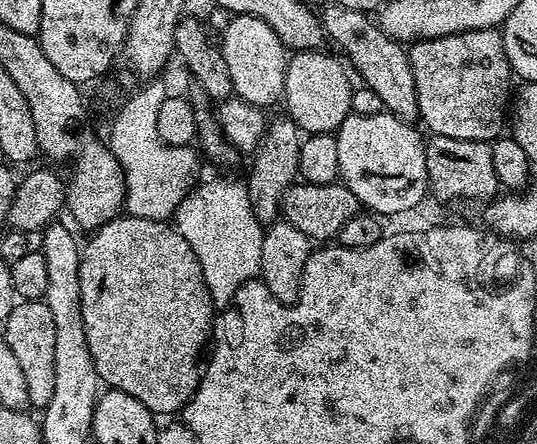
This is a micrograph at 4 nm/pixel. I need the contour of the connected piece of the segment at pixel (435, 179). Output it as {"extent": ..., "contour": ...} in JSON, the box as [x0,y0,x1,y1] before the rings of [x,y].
{"extent":[426,136,501,202],"contour":[[[431,136],[426,141],[426,146],[427,182],[432,197],[436,196],[439,200],[483,200],[482,202],[496,199],[501,185],[497,170],[493,170],[493,154],[488,141]]]}

